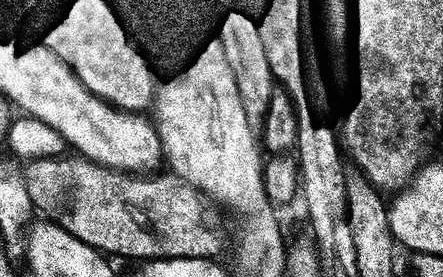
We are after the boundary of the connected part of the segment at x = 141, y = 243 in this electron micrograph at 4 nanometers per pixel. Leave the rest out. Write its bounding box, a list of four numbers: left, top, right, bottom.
[22,155,224,261]

